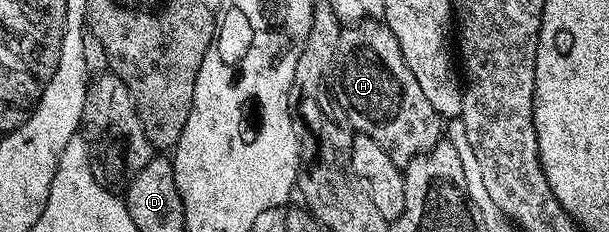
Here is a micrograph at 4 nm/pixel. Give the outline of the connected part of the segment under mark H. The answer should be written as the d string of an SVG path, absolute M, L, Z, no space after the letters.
M362 21L348 29L342 30L341 40L337 46L337 66L335 68L335 94L341 108L347 113L349 124L354 132L371 137L383 145L383 150L395 165L404 169L417 155L424 155L434 145L442 142L442 116L427 101L415 73L407 69L403 61L403 49L399 47L395 33L381 21Z

